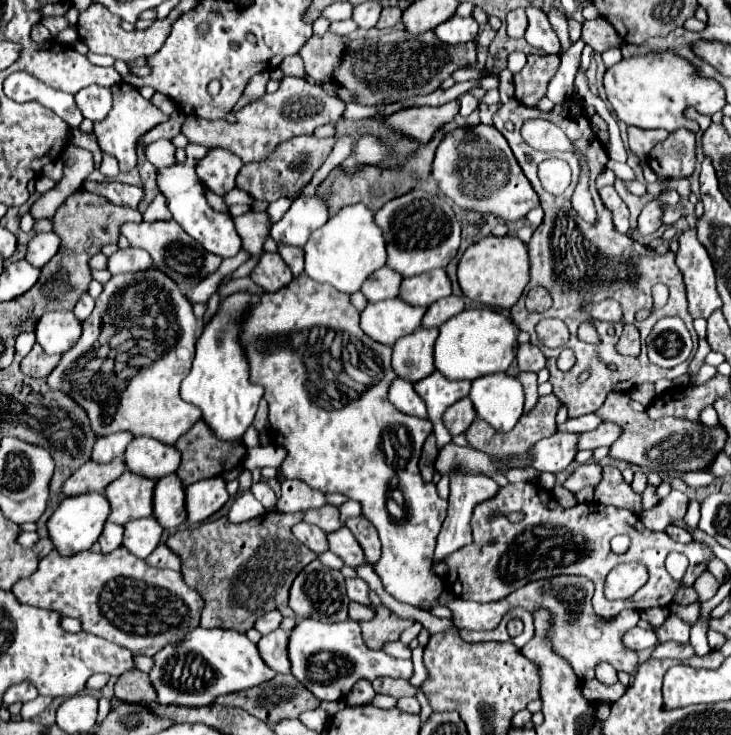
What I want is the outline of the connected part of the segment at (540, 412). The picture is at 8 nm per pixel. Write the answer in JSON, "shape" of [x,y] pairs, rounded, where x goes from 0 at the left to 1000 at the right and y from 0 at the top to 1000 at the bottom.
{"shape":[[[751,536],[751,539],[740,539],[735,552],[724,561],[724,563],[715,563],[707,574],[707,580],[699,585],[699,588],[677,588],[663,571],[650,571],[642,582],[639,582],[639,599],[642,599],[642,607],[653,610],[653,612],[661,612],[666,618],[674,618],[680,623],[710,623],[718,612],[724,612],[724,607],[729,607],[729,601],[756,590],[756,580],[759,580],[759,563],[762,563],[762,555],[765,555],[765,544],[759,536]]]}

